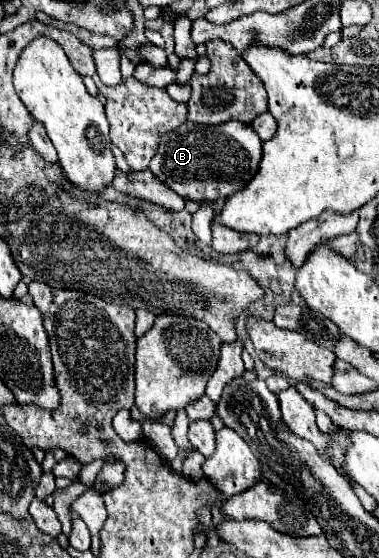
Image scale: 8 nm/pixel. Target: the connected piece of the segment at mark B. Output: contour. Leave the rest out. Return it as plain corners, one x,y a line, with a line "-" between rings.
186,121
172,133
164,133
160,137
158,151
148,169
182,199
200,201
204,197
228,197
228,193
242,189
252,179
252,173
256,173
260,153
262,141
252,133
250,125
228,121
224,125
206,127

